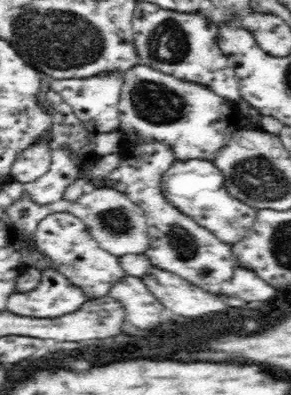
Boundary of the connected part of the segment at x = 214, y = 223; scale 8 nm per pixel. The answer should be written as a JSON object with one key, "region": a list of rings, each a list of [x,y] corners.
{"region":[[[207,159],[176,161],[163,175],[163,195],[183,214],[191,217],[201,227],[215,233],[223,243],[235,244],[254,223],[257,210],[227,193],[223,172]]]}

